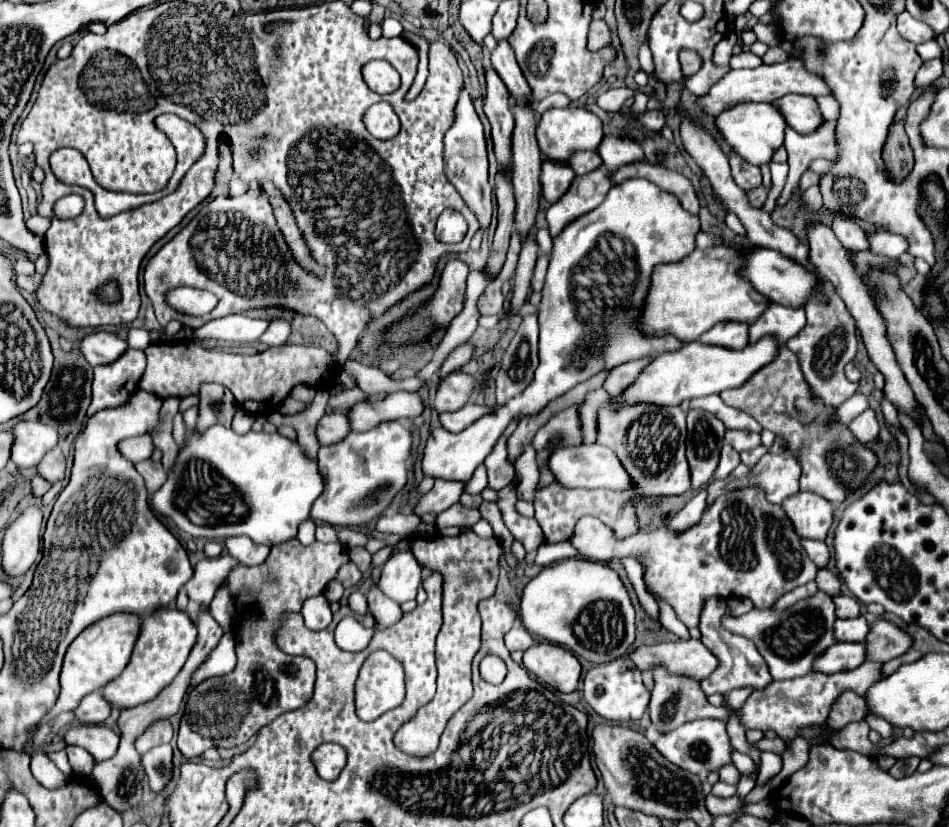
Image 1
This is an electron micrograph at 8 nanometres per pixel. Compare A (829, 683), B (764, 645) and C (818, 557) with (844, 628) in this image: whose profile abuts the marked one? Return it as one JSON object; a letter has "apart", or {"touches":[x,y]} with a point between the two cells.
{"A":"apart","B":{"touches":[834,632]},"C":"apart"}

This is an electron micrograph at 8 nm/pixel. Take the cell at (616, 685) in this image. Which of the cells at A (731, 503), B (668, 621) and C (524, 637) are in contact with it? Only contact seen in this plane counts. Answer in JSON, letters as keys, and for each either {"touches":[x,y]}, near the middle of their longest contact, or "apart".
{"A":"apart","B":"apart","C":"apart"}

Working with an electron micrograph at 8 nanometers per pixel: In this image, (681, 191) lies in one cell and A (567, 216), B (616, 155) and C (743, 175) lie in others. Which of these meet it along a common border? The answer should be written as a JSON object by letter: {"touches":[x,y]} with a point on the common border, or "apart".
{"A":{"touches":[609,179]},"B":{"touches":[626,164]},"C":"apart"}

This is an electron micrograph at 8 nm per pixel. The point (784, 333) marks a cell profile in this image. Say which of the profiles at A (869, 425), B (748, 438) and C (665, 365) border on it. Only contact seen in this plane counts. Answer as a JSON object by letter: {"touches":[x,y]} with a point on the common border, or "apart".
{"A":"apart","B":"apart","C":{"touches":[763,337]}}

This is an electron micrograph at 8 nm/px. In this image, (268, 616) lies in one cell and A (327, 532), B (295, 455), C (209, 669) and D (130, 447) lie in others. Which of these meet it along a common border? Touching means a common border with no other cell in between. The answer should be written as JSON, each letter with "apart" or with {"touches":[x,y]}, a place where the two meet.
{"A":{"touches":[326,542]},"B":{"touches":[283,541]},"C":{"touches":[221,675]},"D":"apart"}

